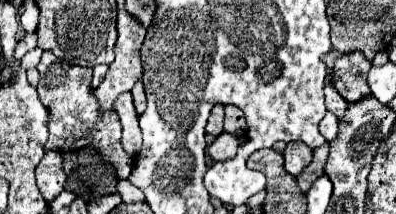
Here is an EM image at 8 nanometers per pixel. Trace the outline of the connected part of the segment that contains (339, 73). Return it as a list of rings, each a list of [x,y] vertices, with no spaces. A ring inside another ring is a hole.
[[[360,51],[336,59],[332,71],[332,83],[346,101],[358,101],[371,93],[367,84],[370,67],[372,67],[371,61],[368,61]]]

